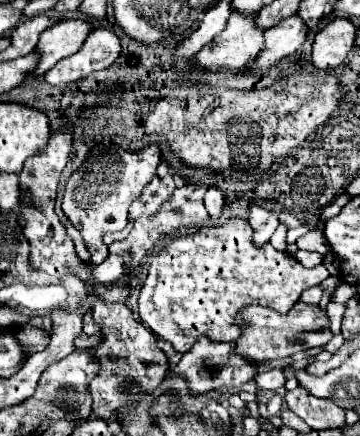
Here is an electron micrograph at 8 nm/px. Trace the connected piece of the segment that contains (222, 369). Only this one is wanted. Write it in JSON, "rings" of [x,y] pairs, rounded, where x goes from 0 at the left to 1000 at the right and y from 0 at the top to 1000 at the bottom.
{"rings":[[[567,766],[506,817],[506,826],[489,839],[478,839],[472,858],[478,862],[500,862],[500,867],[517,872],[528,908],[556,908],[556,904],[572,904],[583,894],[611,894],[622,881],[628,885],[672,885],[672,881],[706,872],[717,835],[700,830],[700,826],[683,826],[683,821],[661,817],[656,803],[650,803],[650,794],[656,794],[656,784],[589,784]]]}

